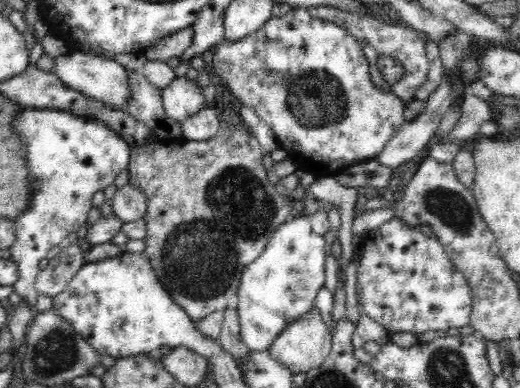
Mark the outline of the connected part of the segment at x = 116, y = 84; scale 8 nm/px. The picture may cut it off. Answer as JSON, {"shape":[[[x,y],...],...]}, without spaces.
{"shape":[[[72,49],[67,54],[59,55],[53,59],[54,65],[51,72],[67,87],[79,90],[92,99],[108,103],[112,107],[119,107],[119,109],[123,109],[125,103],[129,101],[127,72],[125,72],[126,69],[119,65],[119,63]]]}

